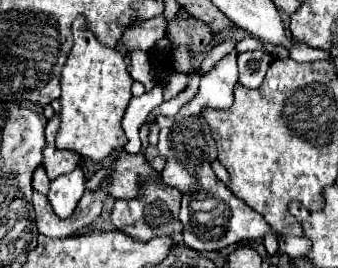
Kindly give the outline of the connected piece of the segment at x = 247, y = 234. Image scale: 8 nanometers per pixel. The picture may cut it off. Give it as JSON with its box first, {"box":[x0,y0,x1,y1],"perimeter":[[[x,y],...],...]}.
{"box":[159,52,269,252],"perimeter":[[[237,52],[223,56],[201,80],[199,92],[191,102],[187,102],[175,116],[159,116],[159,156],[167,160],[165,170],[161,172],[163,182],[171,188],[177,188],[183,194],[181,202],[181,224],[183,224],[183,242],[189,248],[199,252],[223,250],[227,246],[263,240],[269,232],[265,218],[247,206],[243,200],[233,196],[233,192],[215,176],[211,162],[217,160],[217,142],[209,132],[209,124],[203,118],[205,106],[225,106],[225,100],[233,100],[233,88],[237,82]]]}

